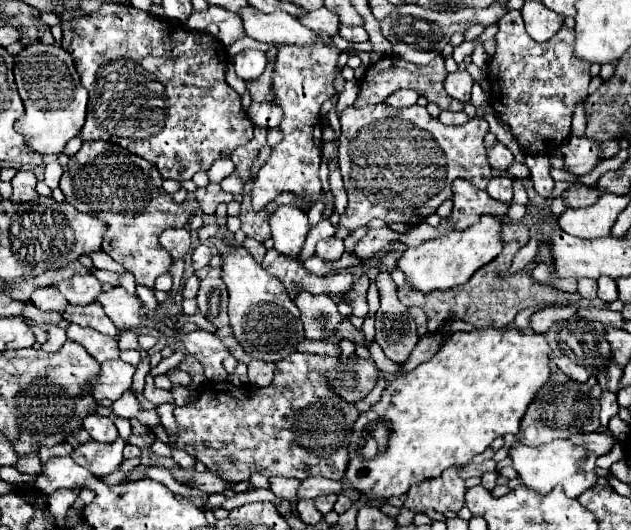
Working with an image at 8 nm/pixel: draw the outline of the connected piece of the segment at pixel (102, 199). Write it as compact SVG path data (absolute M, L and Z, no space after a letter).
M103 140L83 142L81 150L71 156L59 184L65 202L105 222L103 250L115 262L123 264L135 276L137 284L149 288L153 288L155 278L165 274L173 262L169 252L159 246L159 234L165 228L185 228L191 218L183 204L177 204L161 184L163 178L155 164Z

